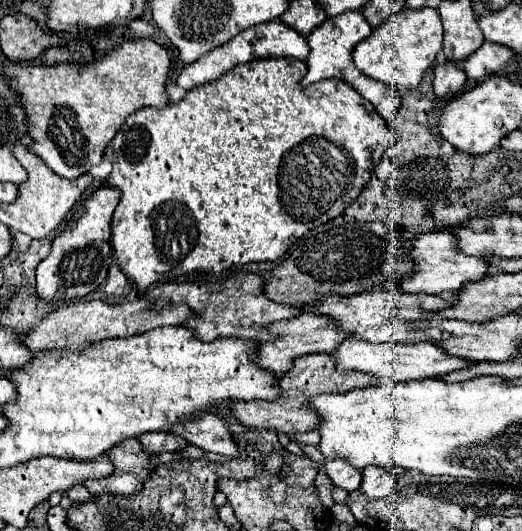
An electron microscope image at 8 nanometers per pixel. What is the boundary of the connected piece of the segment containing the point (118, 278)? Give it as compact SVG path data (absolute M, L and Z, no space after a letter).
M116 265L110 267L110 273L108 273L108 279L106 283L100 287L100 291L106 295L106 297L122 297L124 289L128 285L128 279L124 277L124 273L120 269L116 269Z

